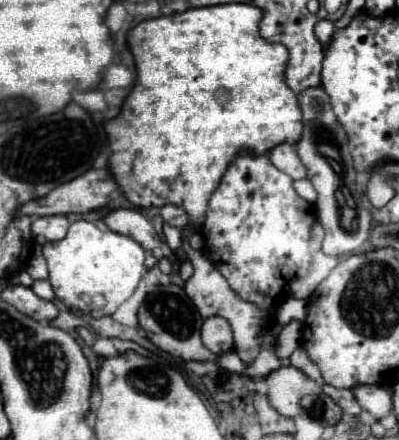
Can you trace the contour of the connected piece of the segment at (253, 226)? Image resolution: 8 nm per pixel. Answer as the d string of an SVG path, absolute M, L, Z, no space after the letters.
M240 150L240 154L236 154L236 158L232 160L232 166L228 166L228 170L224 172L224 178L220 180L220 186L214 190L214 194L212 194L212 198L210 198L210 202L208 202L206 220L204 220L204 224L200 226L200 234L204 236L204 252L208 254L208 258L210 258L212 264L216 266L216 270L220 270L220 274L224 274L226 282L232 286L232 290L234 290L236 294L240 294L240 298L244 298L246 302L252 302L254 306L260 306L260 310L268 310L270 314L274 314L276 308L278 308L286 298L293 297L308 301L308 298L316 292L316 288L330 276L330 272L332 272L340 262L344 262L346 258L354 256L354 254L348 254L348 256L328 256L328 254L322 252L322 242L324 238L322 238L320 242L314 242L314 240L312 240L312 224L314 224L314 220L318 220L318 217L316 217L316 205L312 206L312 204L308 204L306 200L302 200L302 198L296 194L294 182L296 182L296 180L293 180L290 176L286 176L286 174L280 172L278 168L274 168L274 166L268 162L266 154L264 154L264 156L258 156L258 154L252 154L252 150Z

